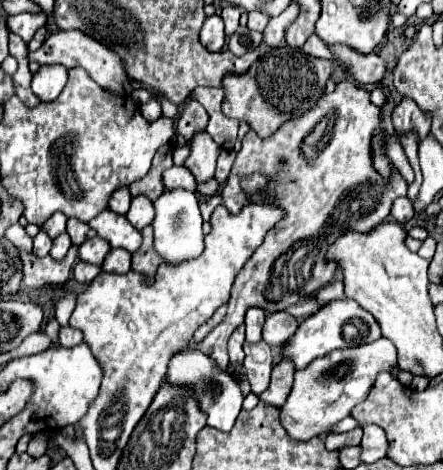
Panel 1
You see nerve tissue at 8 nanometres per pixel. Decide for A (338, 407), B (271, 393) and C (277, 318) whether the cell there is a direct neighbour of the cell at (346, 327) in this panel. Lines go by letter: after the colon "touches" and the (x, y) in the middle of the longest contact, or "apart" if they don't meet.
A: touches (337, 349)
B: touches (290, 362)
C: touches (289, 336)

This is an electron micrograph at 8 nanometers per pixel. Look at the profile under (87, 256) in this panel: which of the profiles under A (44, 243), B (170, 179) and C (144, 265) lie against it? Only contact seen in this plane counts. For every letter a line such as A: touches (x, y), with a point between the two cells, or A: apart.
A: apart
B: apart
C: apart

